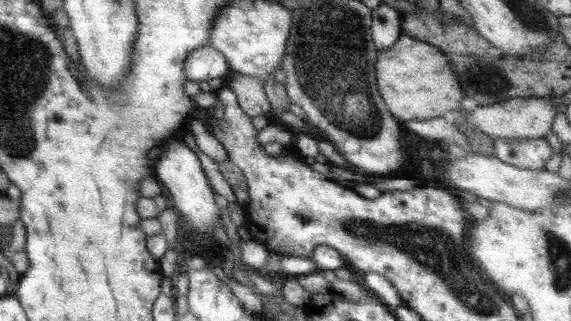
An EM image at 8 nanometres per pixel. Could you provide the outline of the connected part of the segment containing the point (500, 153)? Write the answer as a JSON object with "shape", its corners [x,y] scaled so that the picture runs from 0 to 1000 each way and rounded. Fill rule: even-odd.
{"shape":[[[953,427],[933,433],[860,433],[863,486],[914,526],[951,526],[968,467]]]}

